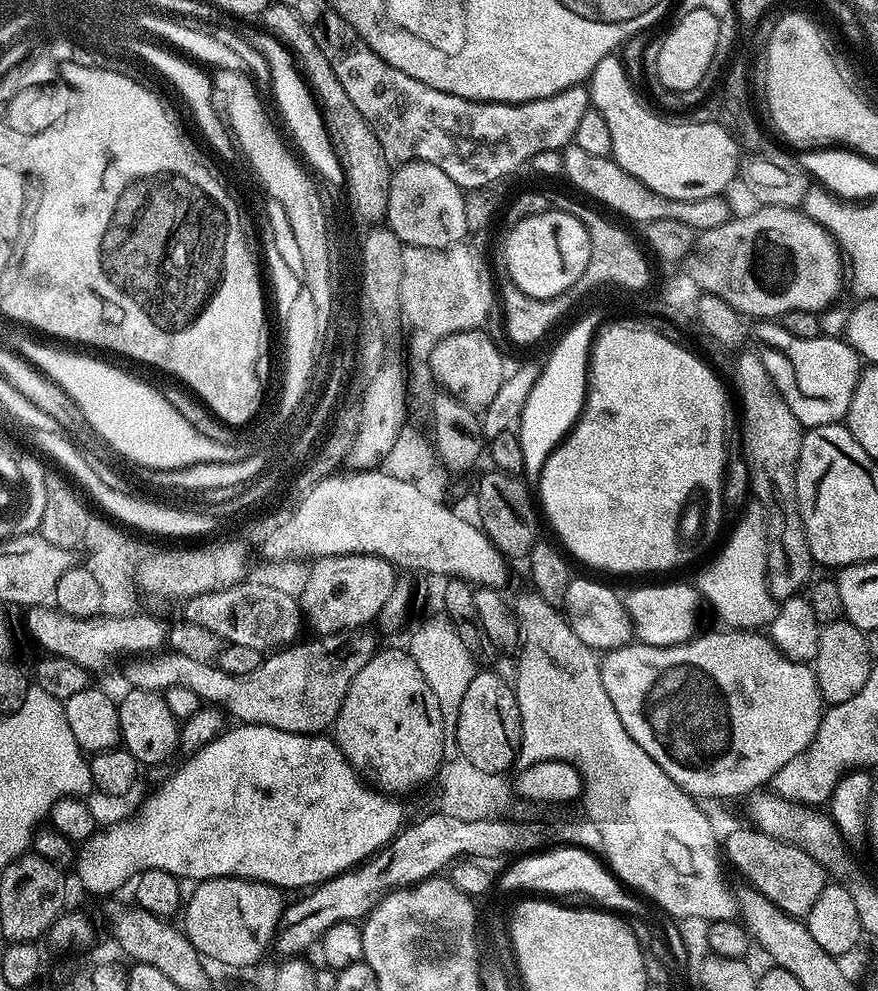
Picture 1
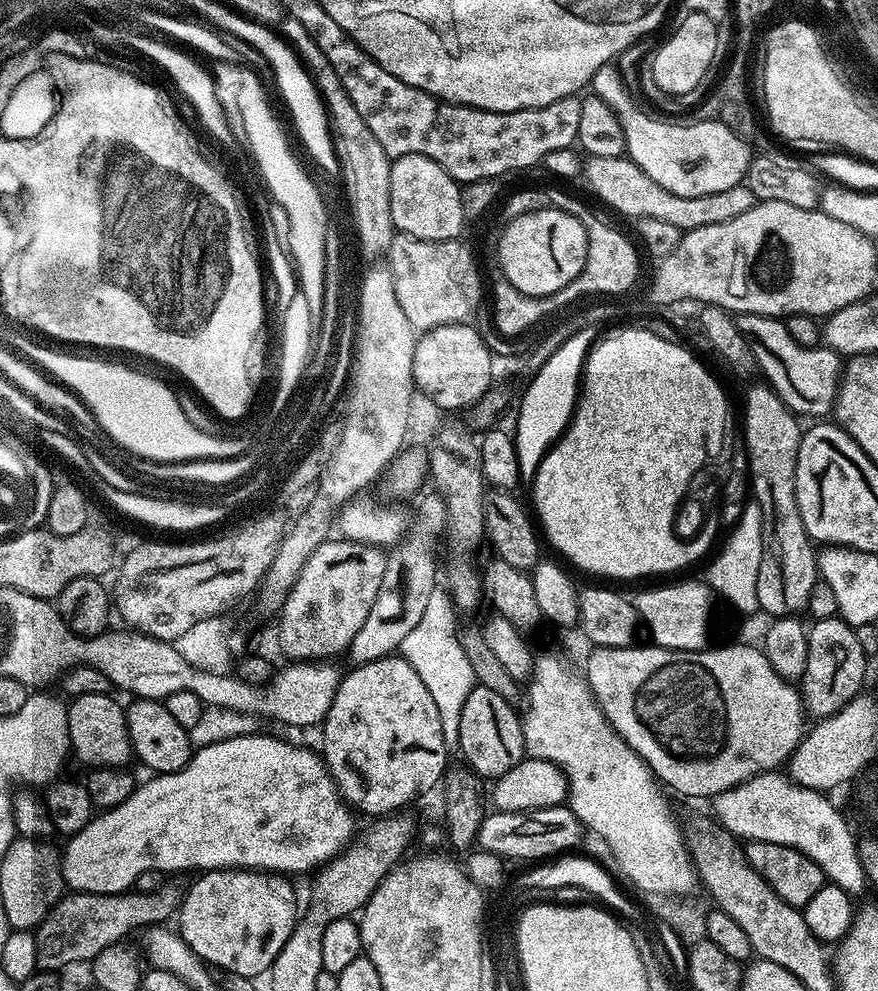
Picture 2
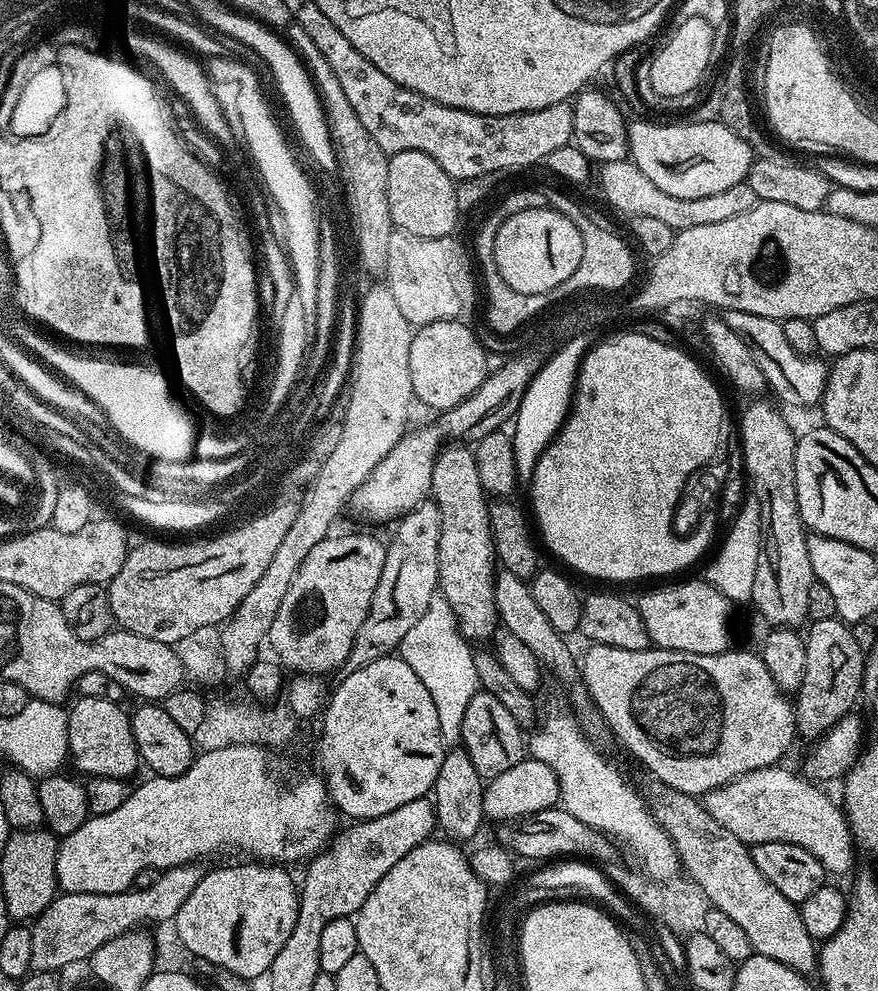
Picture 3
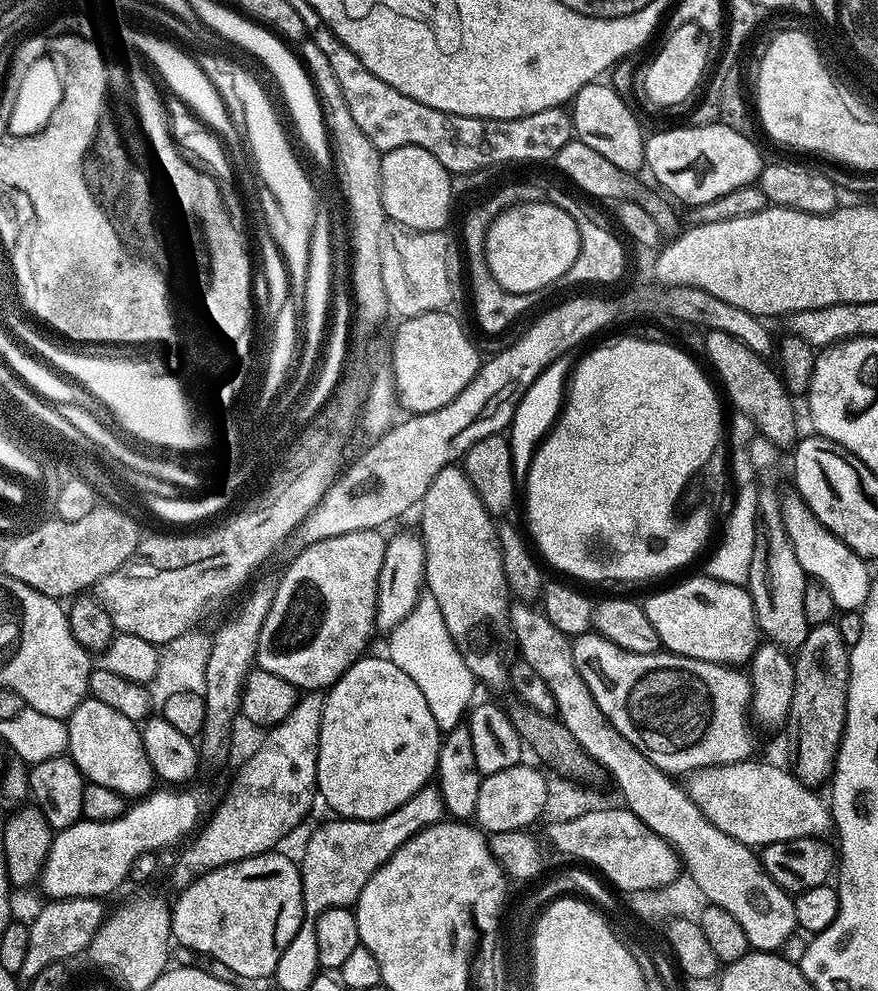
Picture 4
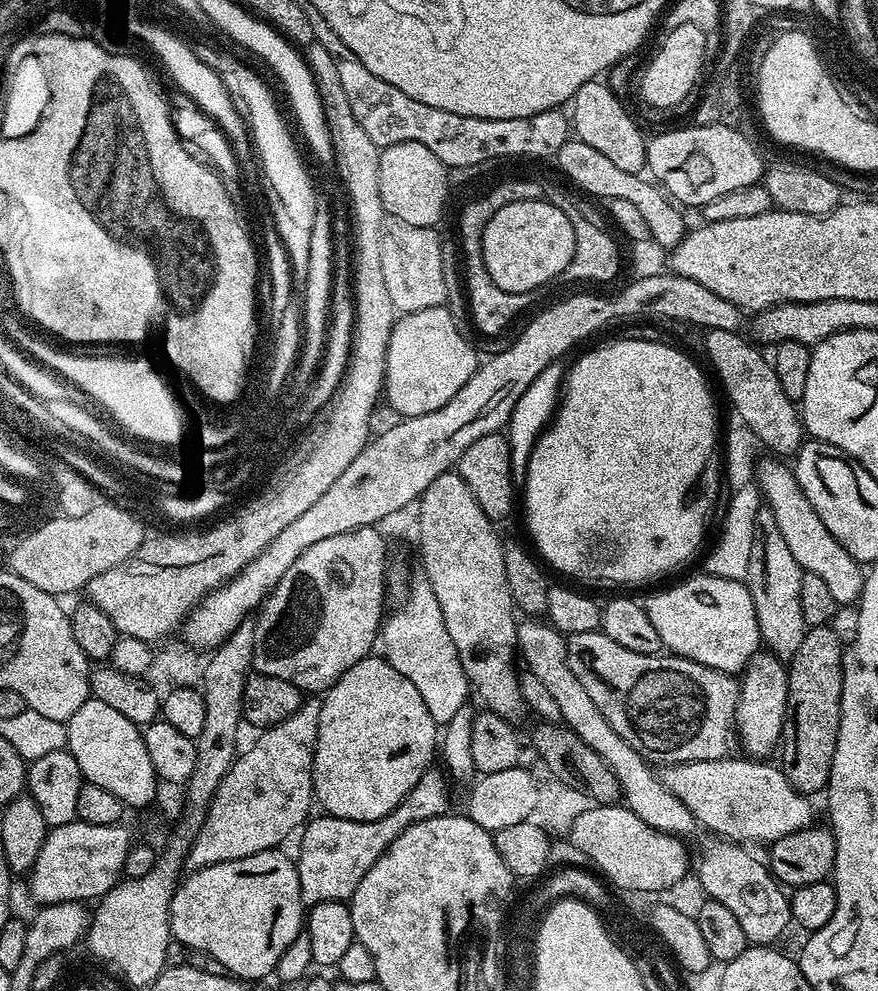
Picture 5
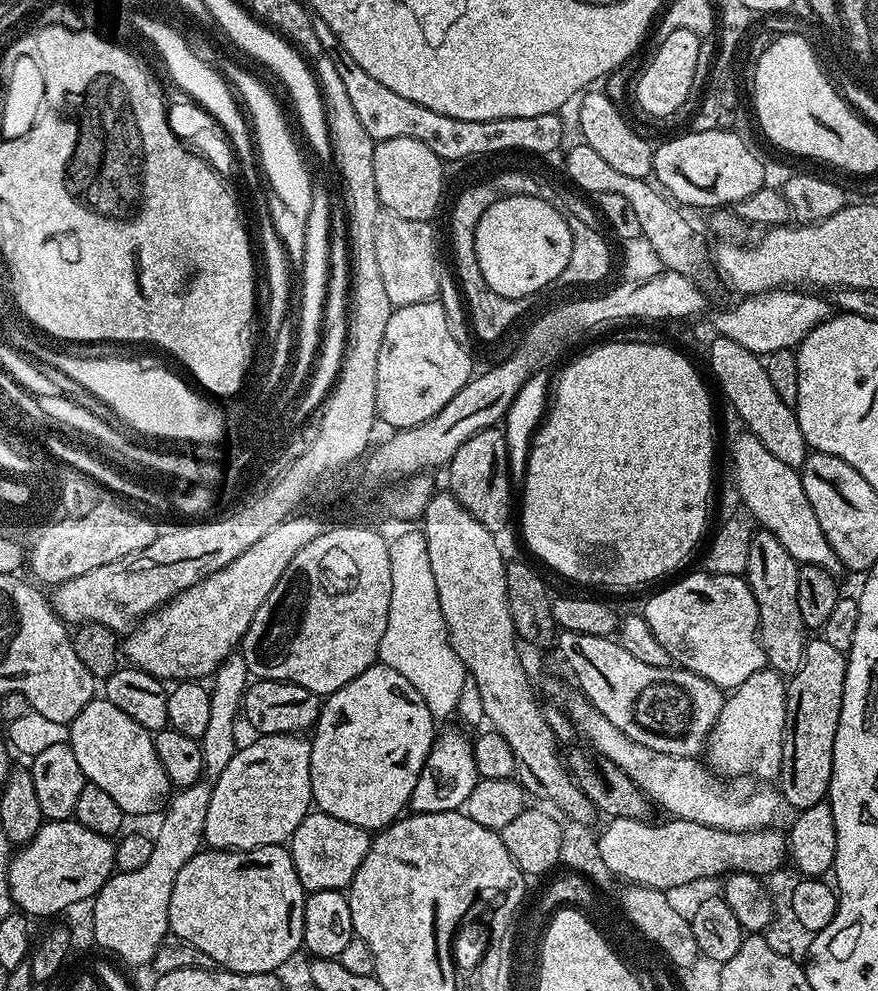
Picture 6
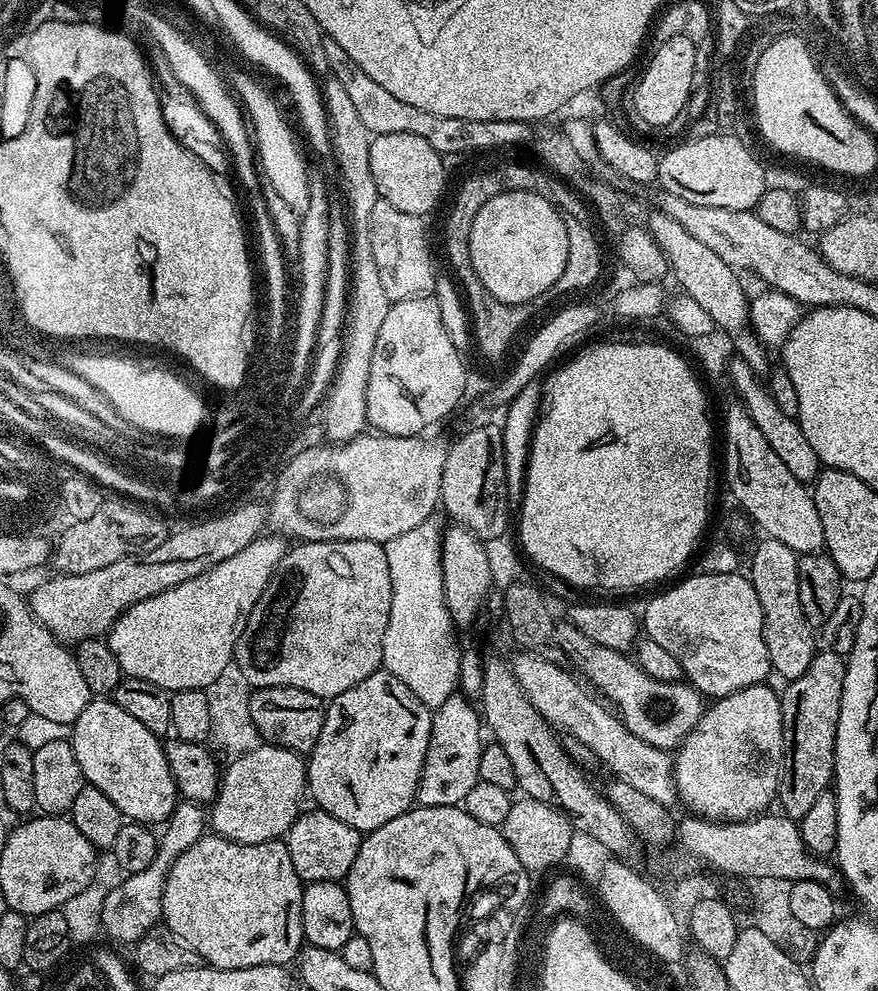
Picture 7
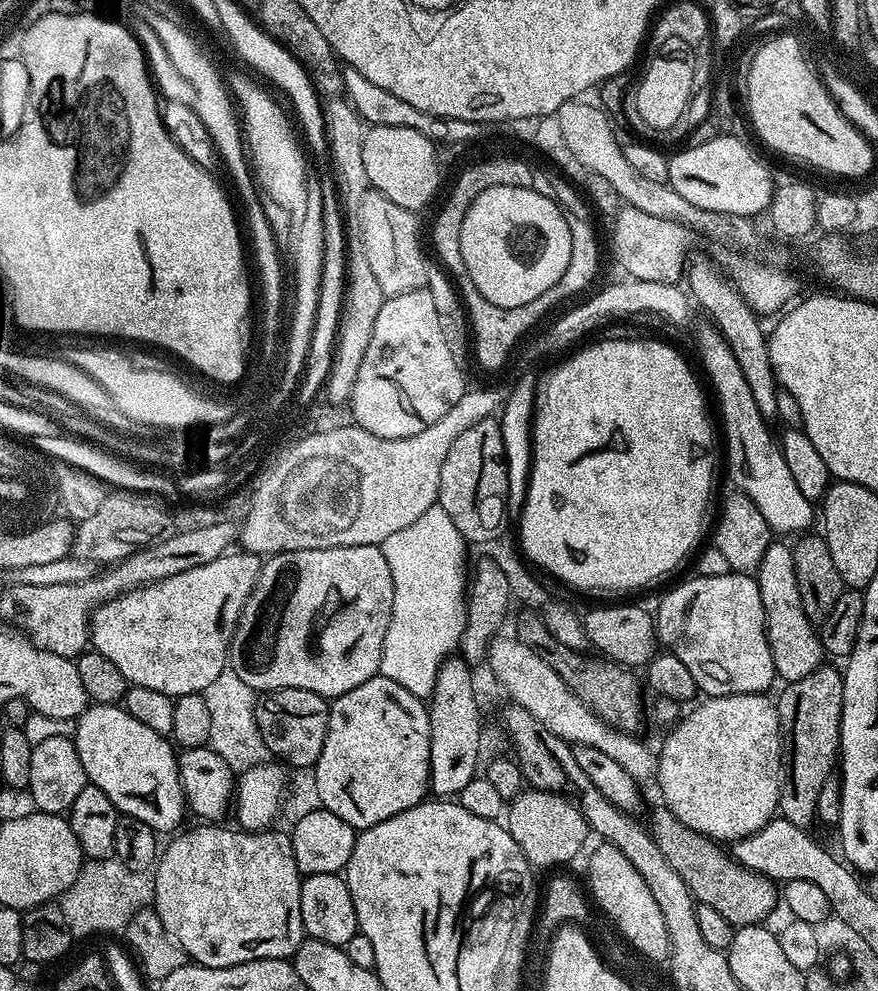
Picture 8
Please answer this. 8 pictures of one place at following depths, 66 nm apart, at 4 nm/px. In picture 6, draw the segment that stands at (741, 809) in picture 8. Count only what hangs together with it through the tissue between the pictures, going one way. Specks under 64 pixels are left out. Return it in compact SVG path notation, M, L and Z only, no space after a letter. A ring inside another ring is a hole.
M766 666L762 671L750 674L750 678L725 699L714 722L706 745L707 767L724 778L775 781L782 766L787 693L785 677L772 668Z

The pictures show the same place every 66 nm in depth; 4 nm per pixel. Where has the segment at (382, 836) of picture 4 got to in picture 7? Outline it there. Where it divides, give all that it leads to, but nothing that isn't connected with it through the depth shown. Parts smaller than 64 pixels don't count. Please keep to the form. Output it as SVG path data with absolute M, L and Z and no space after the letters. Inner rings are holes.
M455 694L446 698L442 706L434 710L430 726L430 742L426 746L426 758L420 775L420 785L416 788L416 800L425 808L430 806L463 805L466 794L474 790L479 782L478 758L484 744L480 740L482 716L477 705L464 695ZM301 811L296 821L290 826L286 837L290 850L290 862L294 862L294 870L301 881L343 881L347 877L350 866L354 866L354 858L360 849L362 833L346 826L346 822L338 822L338 818L334 818L328 812L311 811Z

